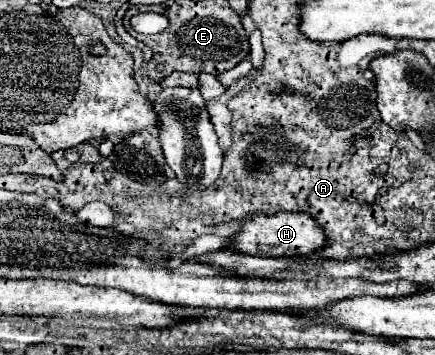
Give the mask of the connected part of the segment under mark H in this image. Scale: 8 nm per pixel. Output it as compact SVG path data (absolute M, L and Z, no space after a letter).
M279 212L275 216L265 216L265 214L255 214L243 222L241 232L229 242L229 248L241 252L241 254L251 254L251 256L301 256L309 252L323 250L327 246L325 242L325 232L319 228L319 224L303 214L303 212Z

